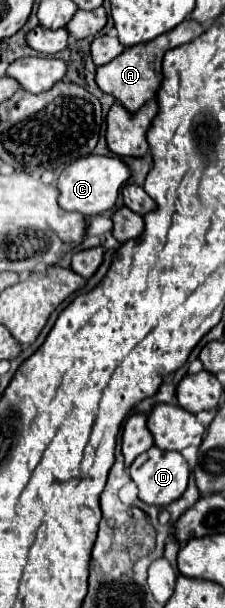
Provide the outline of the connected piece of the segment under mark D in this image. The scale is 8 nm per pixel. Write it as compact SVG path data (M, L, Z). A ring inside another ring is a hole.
M157 446L139 454L133 460L133 464L129 466L129 474L139 488L139 498L145 504L153 504L153 506L167 506L167 504L175 502L177 498L181 498L181 494L185 492L187 482L189 482L187 460L179 452L161 452Z

